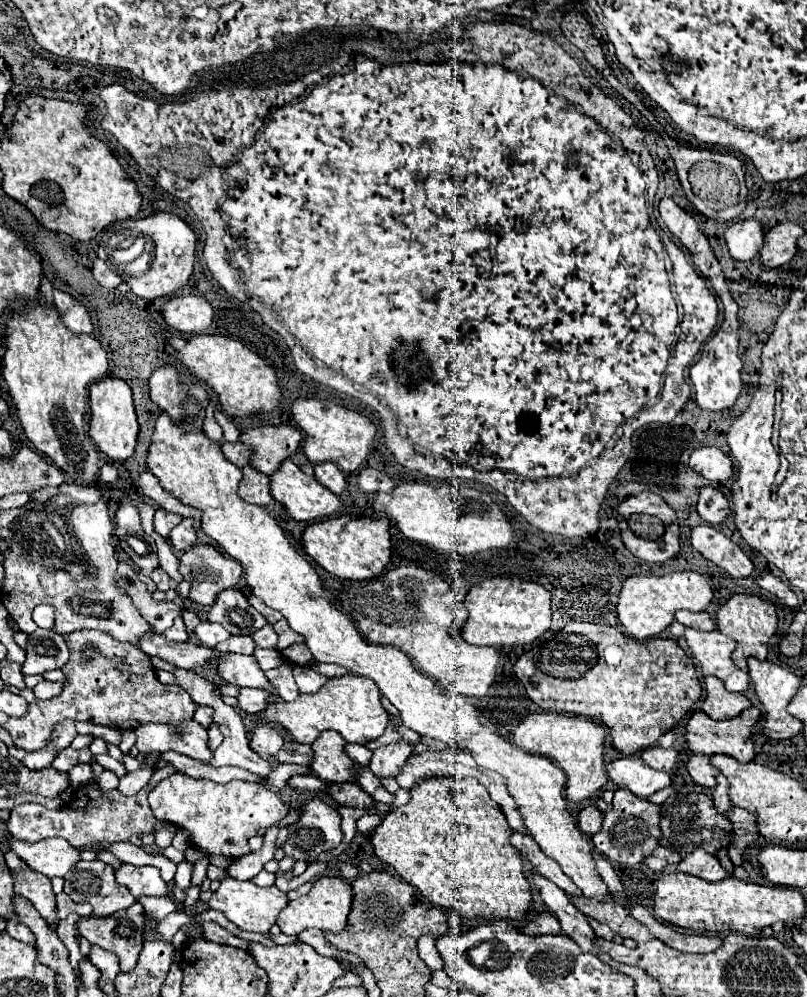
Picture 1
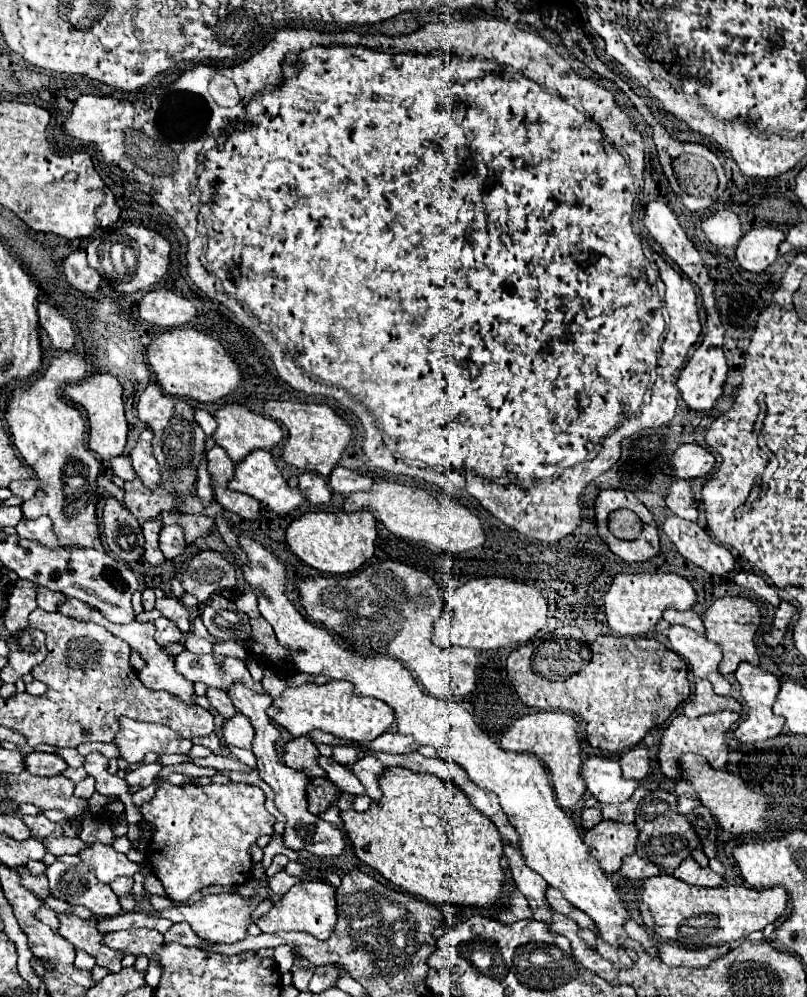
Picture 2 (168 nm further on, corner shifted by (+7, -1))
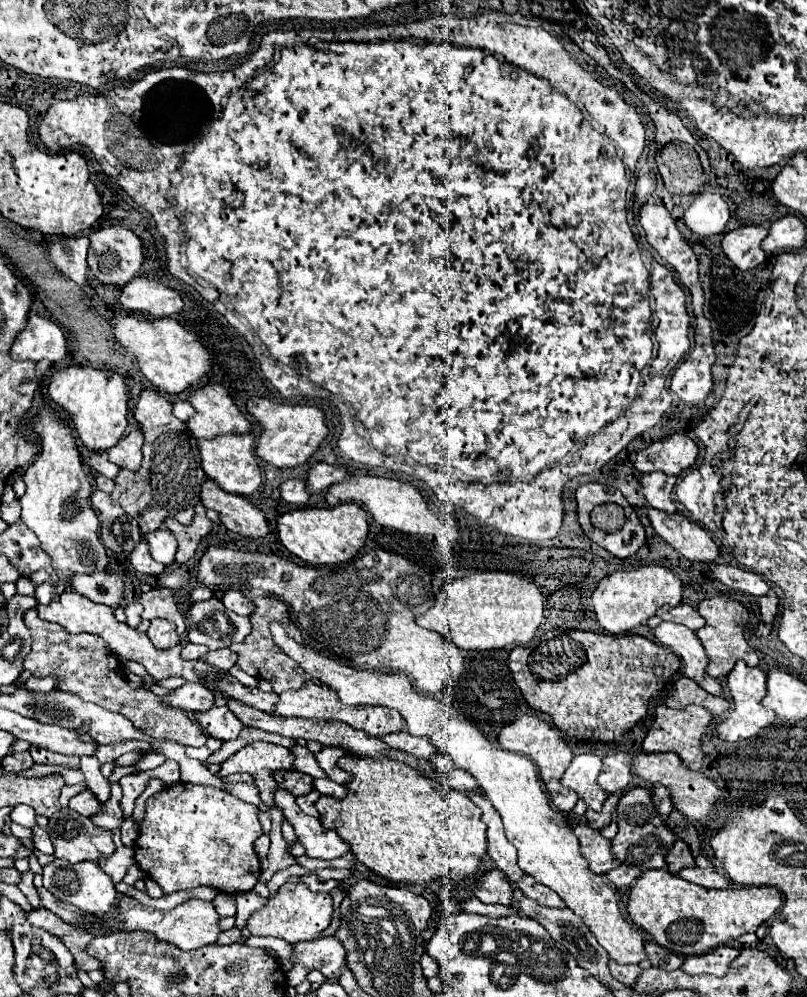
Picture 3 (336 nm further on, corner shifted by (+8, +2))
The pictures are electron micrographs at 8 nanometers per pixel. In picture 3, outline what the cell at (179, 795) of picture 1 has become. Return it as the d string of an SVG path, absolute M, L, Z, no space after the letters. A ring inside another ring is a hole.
M175 783L167 785L163 791L151 795L145 803L145 817L135 839L135 861L137 865L163 889L165 895L193 889L193 887L213 887L221 893L245 893L255 887L261 875L261 863L253 849L257 837L263 835L261 823L257 819L257 807L239 801L231 793L215 787Z

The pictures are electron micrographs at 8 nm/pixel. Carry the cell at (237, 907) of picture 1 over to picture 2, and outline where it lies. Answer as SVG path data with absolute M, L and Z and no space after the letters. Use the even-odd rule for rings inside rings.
M236 892L208 894L190 906L174 906L174 908L158 912L156 916L168 918L172 922L188 922L192 926L192 930L196 932L196 936L200 936L208 942L232 944L232 942L244 940L248 936L248 926L252 924L252 912L260 906L260 902L262 900L258 896L240 896Z

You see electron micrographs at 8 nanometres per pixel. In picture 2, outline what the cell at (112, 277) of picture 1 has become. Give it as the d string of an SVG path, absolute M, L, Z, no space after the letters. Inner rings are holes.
M76 250L64 260L64 274L68 282L80 292L96 292L102 282L102 276L90 268L84 250Z

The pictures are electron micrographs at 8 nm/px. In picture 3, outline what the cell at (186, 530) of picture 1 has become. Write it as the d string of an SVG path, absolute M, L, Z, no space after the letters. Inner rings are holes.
M157 529L153 533L147 533L143 535L147 539L147 545L149 545L149 553L155 561L163 563L165 567L173 563L175 559L175 549L177 549L177 541L175 537L167 531L167 529Z

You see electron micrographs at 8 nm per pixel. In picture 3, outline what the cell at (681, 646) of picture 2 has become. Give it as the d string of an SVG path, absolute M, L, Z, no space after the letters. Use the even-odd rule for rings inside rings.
M659 623L653 631L657 641L669 647L683 661L683 675L693 679L699 687L703 687L711 695L721 693L721 685L717 679L705 673L707 655L697 635L691 629L685 629L679 623Z

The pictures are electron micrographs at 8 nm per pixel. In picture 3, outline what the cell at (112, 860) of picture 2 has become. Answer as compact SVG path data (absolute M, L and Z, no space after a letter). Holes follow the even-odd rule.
M69 807L49 819L47 833L55 847L55 857L69 863L97 861L101 855L111 855L115 851L109 831L97 829L89 817Z

